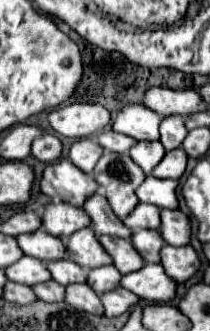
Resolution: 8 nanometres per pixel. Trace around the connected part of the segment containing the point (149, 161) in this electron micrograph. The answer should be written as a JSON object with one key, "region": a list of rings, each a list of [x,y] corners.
{"region":[[[138,141],[130,149],[130,157],[134,159],[134,163],[138,163],[142,167],[142,171],[146,175],[160,163],[164,153],[166,153],[166,149],[162,147],[160,141]]]}

